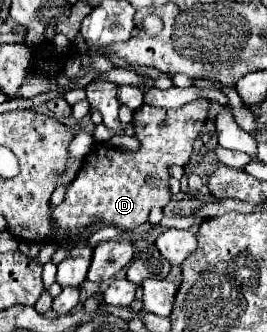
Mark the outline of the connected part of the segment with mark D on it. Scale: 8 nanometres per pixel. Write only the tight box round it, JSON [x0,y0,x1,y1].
[52,99,208,233]

